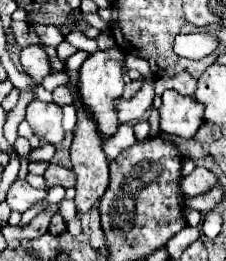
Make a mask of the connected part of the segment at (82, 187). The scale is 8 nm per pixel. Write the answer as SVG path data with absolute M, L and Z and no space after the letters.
M78 50L74 56L70 56L64 64L64 74L68 76L68 88L72 92L72 98L74 98L74 106L76 106L76 112L78 112L78 122L76 122L76 130L74 130L74 140L72 140L72 146L70 146L70 158L72 158L72 168L78 176L76 180L76 208L78 208L78 216L82 216L84 212L88 212L106 192L108 188L108 160L102 152L102 138L98 134L98 128L96 128L96 122L94 118L90 118L90 114L86 112L86 106L82 102L82 96L80 96L80 90L78 90L78 72L84 64L84 60L88 58L90 54L83 50Z

